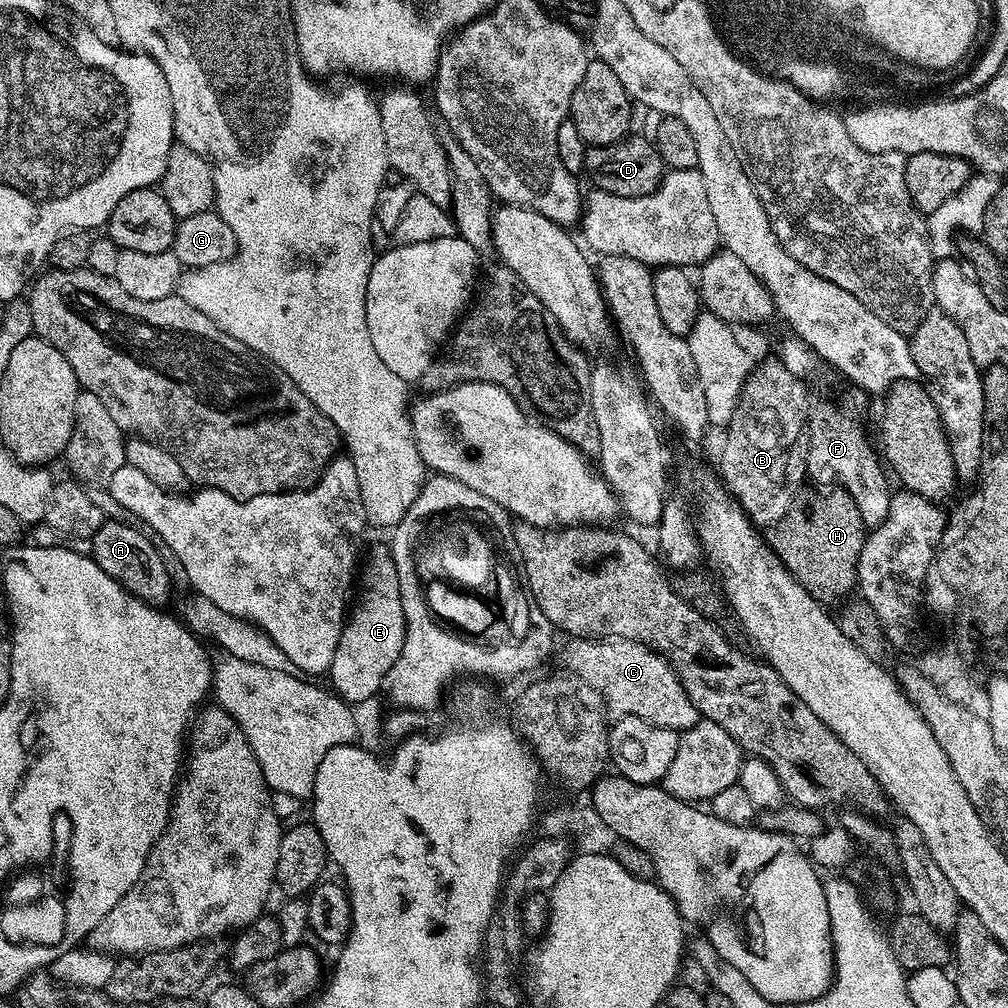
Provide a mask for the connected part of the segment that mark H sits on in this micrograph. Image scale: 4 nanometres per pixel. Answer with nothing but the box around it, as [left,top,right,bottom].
[770,492,866,606]

